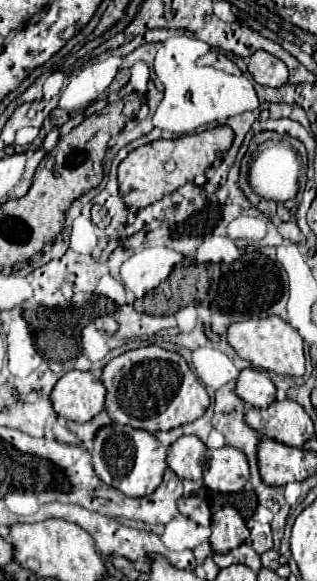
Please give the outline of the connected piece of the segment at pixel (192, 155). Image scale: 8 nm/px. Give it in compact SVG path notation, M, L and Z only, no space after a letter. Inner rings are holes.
M218 125L202 133L192 133L178 139L158 139L142 147L136 147L118 165L118 185L124 203L132 209L134 207L140 209L156 203L164 195L182 187L184 183L194 181L198 173L204 173L212 165L218 153L226 153L230 149L232 141L234 141L234 131L228 125Z

